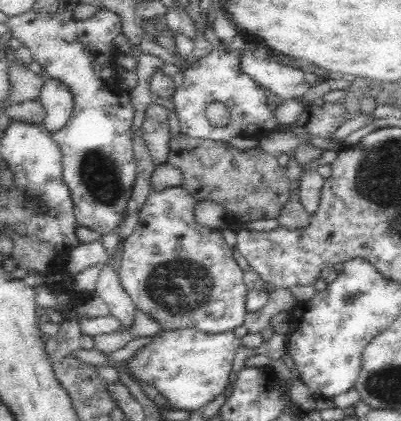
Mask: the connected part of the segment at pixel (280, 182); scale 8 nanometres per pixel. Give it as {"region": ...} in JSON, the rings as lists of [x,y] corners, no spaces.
{"region":[[[182,133],[171,136],[169,138],[169,150],[171,154],[168,156],[168,163],[175,168],[178,168],[182,174],[182,181],[180,186],[182,186],[196,201],[199,200],[212,200],[213,202],[218,202],[221,206],[224,206],[227,214],[245,221],[256,221],[258,219],[275,219],[279,214],[281,214],[281,210],[283,210],[283,205],[287,202],[290,193],[290,181],[287,177],[285,167],[281,167],[279,163],[277,163],[277,157],[271,156],[271,154],[267,154],[263,152],[260,147],[252,147],[250,149],[237,149],[231,146],[228,142],[225,141],[212,141],[205,140],[199,138],[191,138],[190,136],[183,135]]]}

